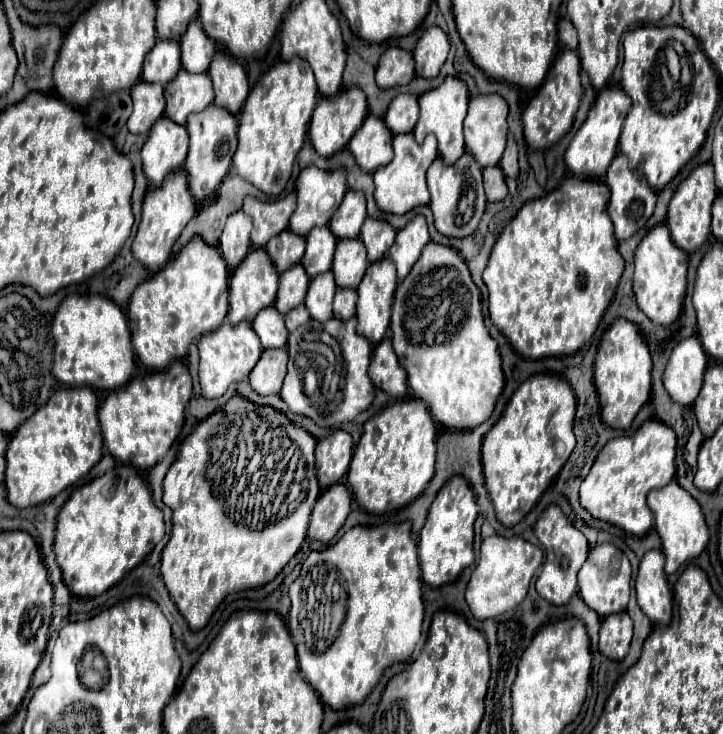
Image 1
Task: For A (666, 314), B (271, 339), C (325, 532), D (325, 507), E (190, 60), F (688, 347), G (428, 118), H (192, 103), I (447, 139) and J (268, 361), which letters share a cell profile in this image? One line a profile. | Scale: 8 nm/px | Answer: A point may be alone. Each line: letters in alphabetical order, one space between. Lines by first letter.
A
B
C D
E
F
G I
H
J

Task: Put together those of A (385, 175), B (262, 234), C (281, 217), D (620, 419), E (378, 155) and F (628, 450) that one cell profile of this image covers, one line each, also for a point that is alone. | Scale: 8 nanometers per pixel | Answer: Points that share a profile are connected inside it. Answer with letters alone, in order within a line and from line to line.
A
B C
D
E
F

